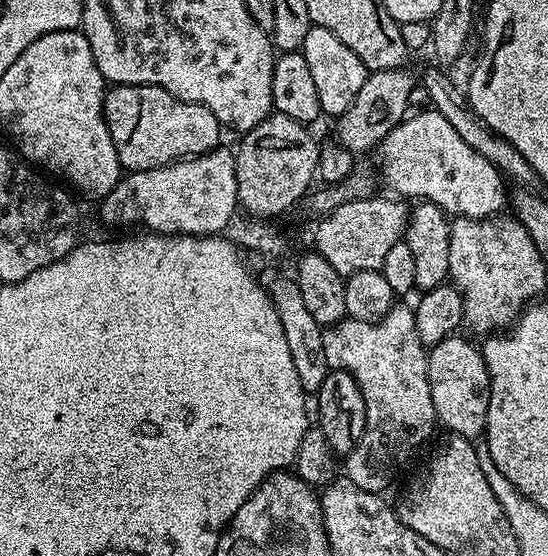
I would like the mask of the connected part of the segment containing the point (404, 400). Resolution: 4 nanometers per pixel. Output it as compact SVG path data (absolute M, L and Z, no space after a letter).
M395 304L386 314L377 322L368 322L367 320L357 320L355 318L345 317L344 320L338 322L335 326L330 326L325 330L323 336L323 353L327 356L327 364L330 370L346 370L346 372L359 384L359 392L363 392L363 404L365 405L365 427L363 428L363 436L359 440L359 444L344 459L343 474L348 482L355 484L359 488L363 488L372 494L381 494L393 482L393 477L401 470L401 465L428 440L433 434L433 426L438 425L437 413L435 412L435 404L431 404L431 384L427 380L427 347L419 340L419 334L415 332L415 316L413 315L413 306L401 306Z

